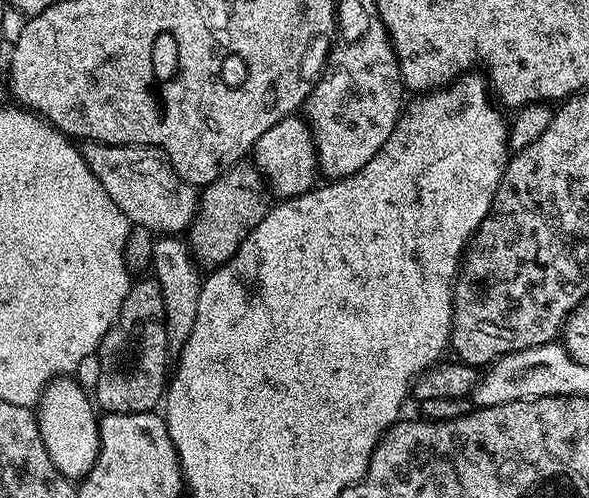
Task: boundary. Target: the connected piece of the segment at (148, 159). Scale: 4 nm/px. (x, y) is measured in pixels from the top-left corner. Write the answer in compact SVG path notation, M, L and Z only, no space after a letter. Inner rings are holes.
M85 141L79 146L81 155L86 159L90 171L106 187L106 195L118 203L118 211L126 215L133 226L141 225L144 229L153 229L156 235L180 235L191 230L198 212L198 189L190 182L184 181L174 171L162 149L150 145L103 145L97 141Z

